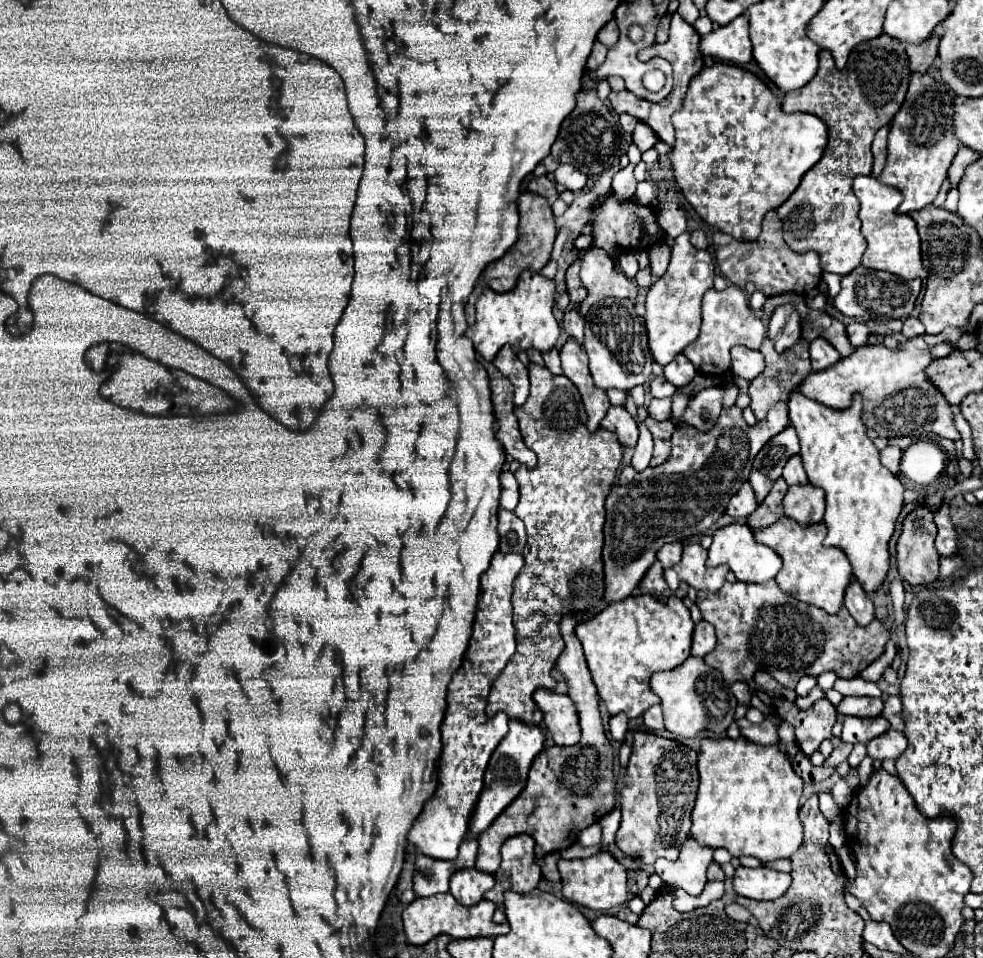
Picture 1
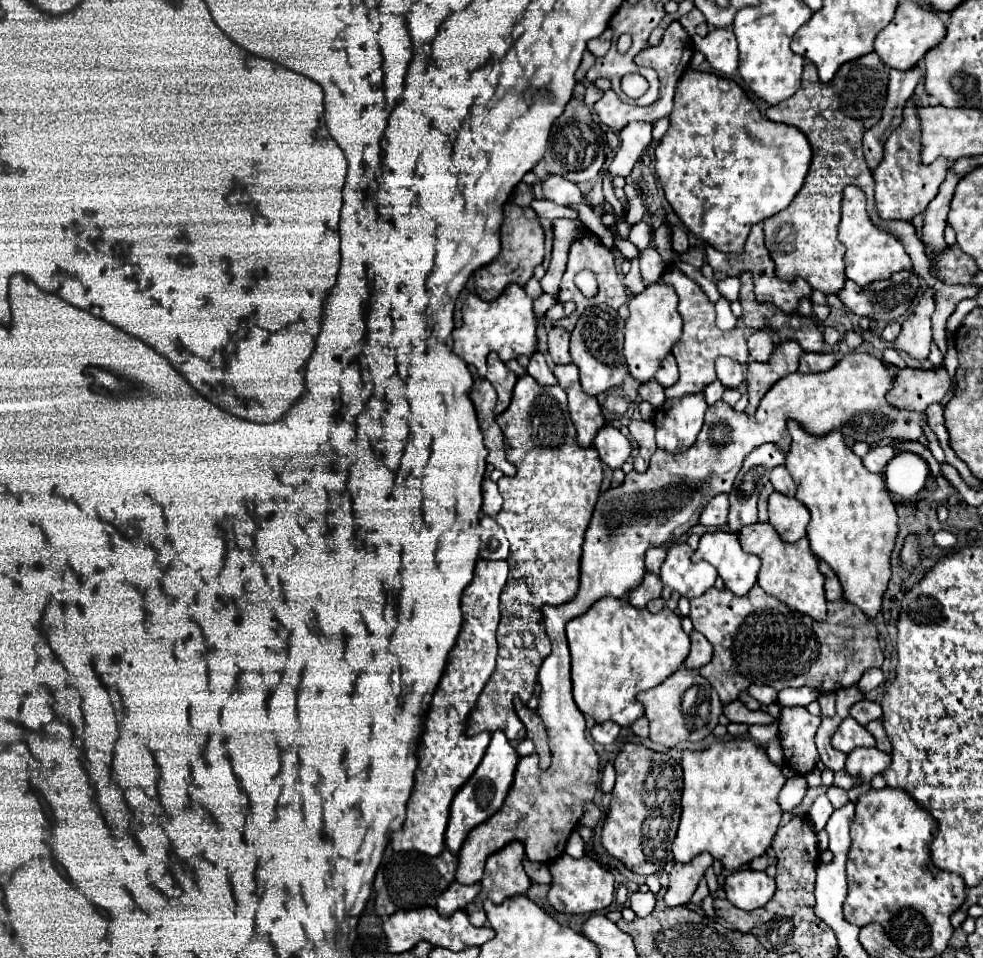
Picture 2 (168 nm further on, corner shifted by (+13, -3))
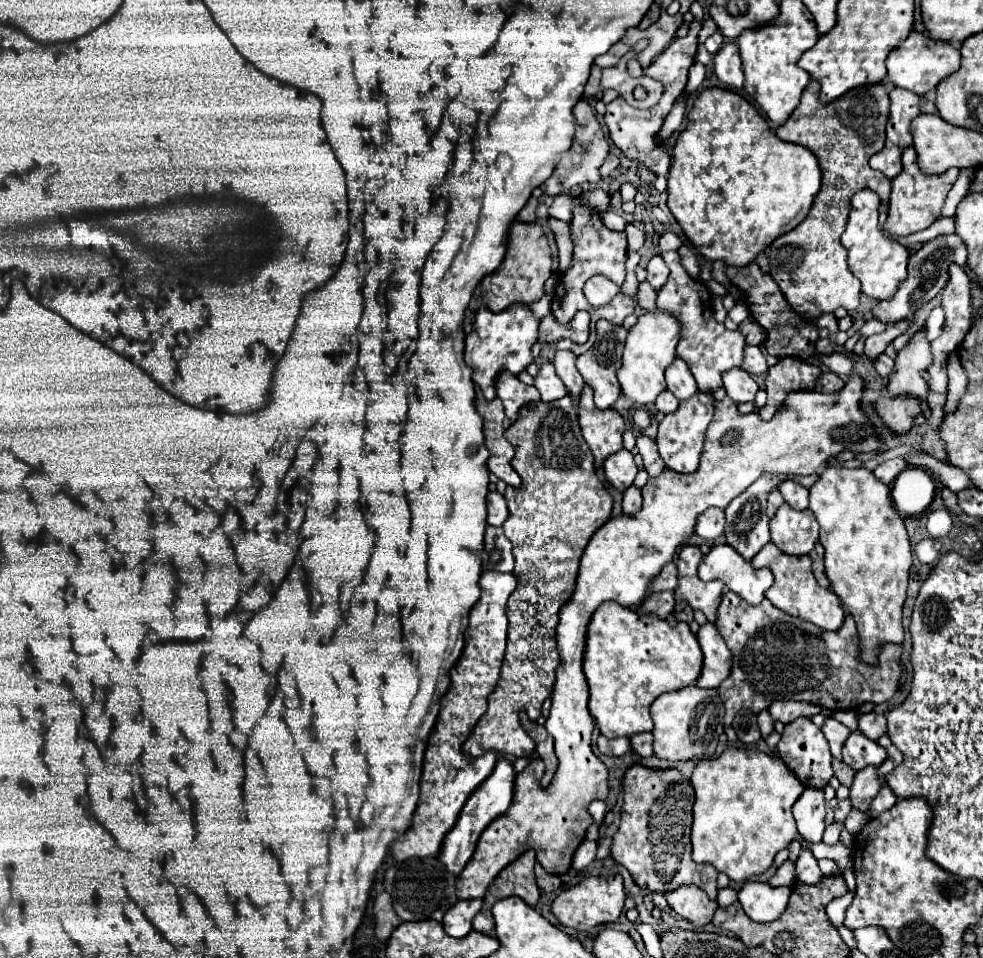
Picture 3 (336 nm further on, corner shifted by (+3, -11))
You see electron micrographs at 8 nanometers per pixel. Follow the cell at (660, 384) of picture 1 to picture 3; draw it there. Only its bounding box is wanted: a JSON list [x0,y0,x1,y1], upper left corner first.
[655,390,679,412]

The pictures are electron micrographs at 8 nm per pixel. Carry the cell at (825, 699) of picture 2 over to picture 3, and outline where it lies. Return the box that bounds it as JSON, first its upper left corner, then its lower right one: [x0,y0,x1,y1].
[821,716,851,760]

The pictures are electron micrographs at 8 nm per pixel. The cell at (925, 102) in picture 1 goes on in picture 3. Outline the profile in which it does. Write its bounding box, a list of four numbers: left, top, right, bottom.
[885,146,959,236]

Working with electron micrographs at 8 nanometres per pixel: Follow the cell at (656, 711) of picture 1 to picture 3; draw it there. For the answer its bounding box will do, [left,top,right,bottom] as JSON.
[631,732,653,756]

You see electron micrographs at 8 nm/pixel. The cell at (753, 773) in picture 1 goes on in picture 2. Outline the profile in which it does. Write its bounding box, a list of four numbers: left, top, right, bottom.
[673,738,785,870]

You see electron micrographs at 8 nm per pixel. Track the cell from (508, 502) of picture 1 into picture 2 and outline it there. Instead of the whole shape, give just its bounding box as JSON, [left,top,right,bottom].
[481,478,503,516]

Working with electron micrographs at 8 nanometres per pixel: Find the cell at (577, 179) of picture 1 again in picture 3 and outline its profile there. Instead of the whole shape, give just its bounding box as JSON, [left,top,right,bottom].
[549,194,579,222]

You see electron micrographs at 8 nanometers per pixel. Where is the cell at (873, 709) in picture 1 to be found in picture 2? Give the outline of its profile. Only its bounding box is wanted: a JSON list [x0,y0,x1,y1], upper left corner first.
[851,700,881,726]

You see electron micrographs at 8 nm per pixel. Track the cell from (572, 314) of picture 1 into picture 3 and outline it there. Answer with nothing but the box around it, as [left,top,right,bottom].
[553,350,583,400]

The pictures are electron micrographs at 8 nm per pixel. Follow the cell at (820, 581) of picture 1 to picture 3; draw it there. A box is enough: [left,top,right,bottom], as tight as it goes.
[751,542,845,630]

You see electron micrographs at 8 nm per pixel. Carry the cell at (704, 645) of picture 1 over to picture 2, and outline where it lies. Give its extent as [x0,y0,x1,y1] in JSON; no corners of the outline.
[683,630,713,670]

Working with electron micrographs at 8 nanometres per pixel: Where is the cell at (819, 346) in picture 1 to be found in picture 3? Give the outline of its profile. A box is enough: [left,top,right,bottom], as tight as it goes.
[817,372,843,392]

